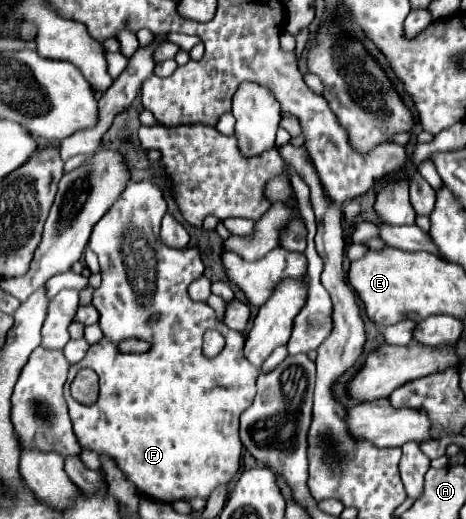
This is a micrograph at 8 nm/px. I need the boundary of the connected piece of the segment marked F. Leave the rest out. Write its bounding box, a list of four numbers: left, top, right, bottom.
[65,182,259,502]

